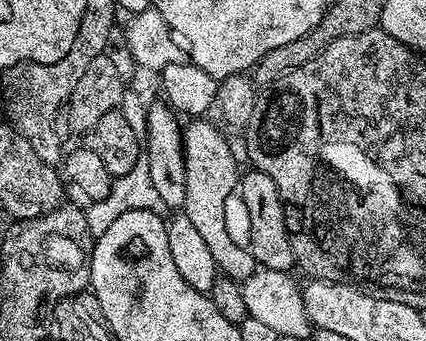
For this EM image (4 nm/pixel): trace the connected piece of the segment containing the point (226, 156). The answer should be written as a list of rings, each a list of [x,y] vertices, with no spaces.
[[[191,120],[186,123],[183,130],[183,159],[185,160],[185,200],[181,207],[182,213],[189,216],[189,221],[197,228],[197,232],[203,238],[203,241],[215,261],[215,269],[220,275],[231,278],[232,281],[241,284],[257,268],[255,257],[251,255],[250,249],[243,246],[227,231],[227,197],[236,193],[241,169],[235,163],[235,154],[231,151],[231,146],[227,143],[227,138],[211,122],[207,120]]]

